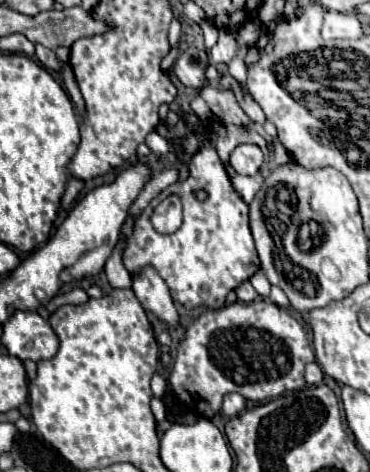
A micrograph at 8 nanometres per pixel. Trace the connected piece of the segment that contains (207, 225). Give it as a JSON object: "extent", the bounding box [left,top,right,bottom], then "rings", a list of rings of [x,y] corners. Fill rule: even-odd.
{"extent":[123,146,259,310],"rings":[[[203,146],[189,160],[189,176],[167,186],[167,190],[153,198],[151,204],[143,210],[141,218],[135,222],[133,236],[127,240],[123,264],[133,274],[147,264],[153,266],[169,286],[171,298],[189,310],[197,306],[221,308],[227,294],[259,270],[259,258],[249,230],[249,206],[231,186],[225,166],[213,146]],[[197,190],[207,190],[209,198],[199,202],[195,198]],[[171,194],[181,198],[183,226],[175,234],[163,236],[151,226],[151,214],[155,206],[159,206],[159,202]]]}

